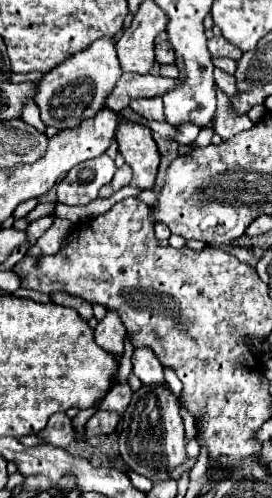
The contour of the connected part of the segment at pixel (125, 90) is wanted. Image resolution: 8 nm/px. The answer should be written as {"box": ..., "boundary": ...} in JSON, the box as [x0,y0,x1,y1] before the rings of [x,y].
{"box":[106,74,176,112],"boundary":[[[122,74],[114,90],[110,92],[110,98],[106,98],[106,108],[120,112],[134,98],[162,96],[166,90],[172,90],[174,86],[176,86],[176,80],[172,78],[162,78],[162,76],[152,76],[152,74],[144,74],[144,76]]]}

